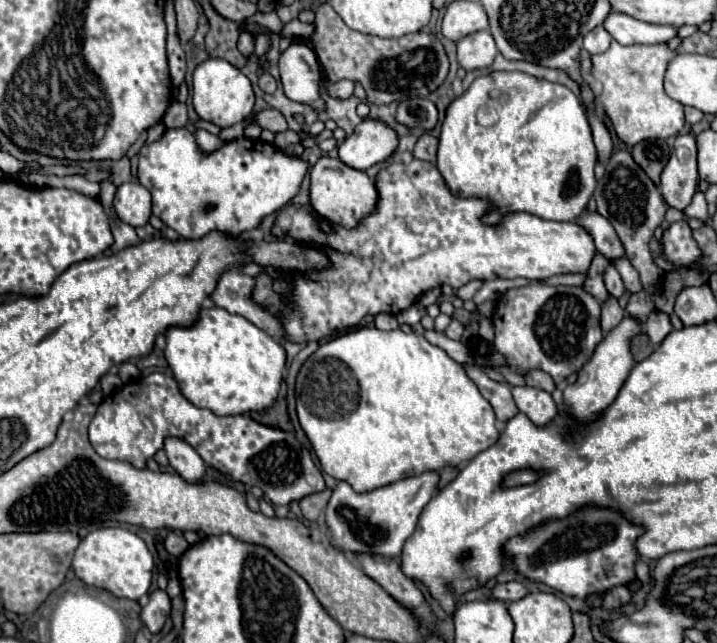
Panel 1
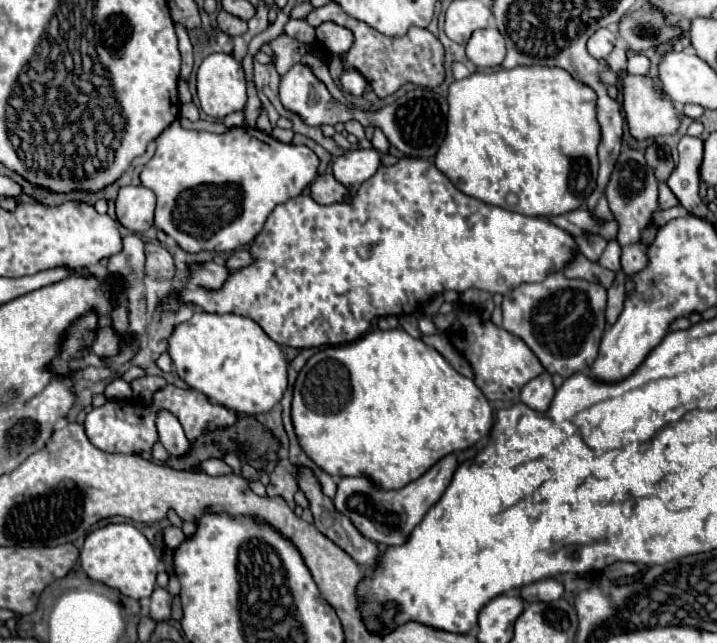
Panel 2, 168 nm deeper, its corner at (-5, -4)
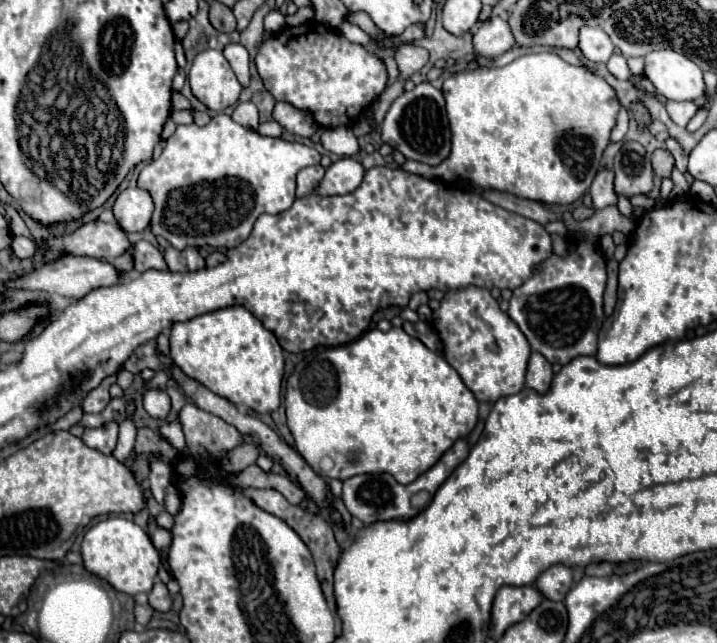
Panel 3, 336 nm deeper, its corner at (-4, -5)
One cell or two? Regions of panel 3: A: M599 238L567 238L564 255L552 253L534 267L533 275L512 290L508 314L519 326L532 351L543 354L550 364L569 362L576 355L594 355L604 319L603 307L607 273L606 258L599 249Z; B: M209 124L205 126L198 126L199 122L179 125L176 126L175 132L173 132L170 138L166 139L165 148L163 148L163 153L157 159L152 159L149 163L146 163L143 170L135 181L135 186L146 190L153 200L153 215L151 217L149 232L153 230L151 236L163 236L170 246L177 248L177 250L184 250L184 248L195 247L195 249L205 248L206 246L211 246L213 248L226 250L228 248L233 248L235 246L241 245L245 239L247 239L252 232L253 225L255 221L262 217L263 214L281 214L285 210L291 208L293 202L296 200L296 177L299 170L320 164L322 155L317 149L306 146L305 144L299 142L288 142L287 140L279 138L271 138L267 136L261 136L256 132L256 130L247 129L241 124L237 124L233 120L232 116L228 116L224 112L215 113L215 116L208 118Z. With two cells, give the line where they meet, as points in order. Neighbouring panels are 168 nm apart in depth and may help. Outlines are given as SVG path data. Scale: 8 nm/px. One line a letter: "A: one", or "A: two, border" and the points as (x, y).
A: one
B: one

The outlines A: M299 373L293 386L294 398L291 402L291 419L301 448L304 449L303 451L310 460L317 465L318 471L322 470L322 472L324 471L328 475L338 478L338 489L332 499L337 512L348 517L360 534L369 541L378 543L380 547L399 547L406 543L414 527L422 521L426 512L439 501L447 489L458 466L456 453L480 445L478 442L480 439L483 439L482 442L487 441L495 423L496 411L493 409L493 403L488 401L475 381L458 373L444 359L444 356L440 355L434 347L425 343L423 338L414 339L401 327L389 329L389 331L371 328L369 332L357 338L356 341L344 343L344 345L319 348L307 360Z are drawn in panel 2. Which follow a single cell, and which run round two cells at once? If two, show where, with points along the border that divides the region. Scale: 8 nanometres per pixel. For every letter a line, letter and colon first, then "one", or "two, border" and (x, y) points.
A: two, border (455, 454), (440, 458), (421, 476), (396, 489), (382, 490), (365, 476), (338, 478)

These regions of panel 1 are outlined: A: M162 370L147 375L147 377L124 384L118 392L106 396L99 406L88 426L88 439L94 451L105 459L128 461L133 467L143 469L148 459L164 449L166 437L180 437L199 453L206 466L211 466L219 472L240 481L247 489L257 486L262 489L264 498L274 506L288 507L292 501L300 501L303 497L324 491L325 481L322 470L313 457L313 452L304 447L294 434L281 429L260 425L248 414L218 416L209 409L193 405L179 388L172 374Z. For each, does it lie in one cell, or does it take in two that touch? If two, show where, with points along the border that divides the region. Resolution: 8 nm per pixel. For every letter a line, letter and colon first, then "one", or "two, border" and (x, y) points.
A: one

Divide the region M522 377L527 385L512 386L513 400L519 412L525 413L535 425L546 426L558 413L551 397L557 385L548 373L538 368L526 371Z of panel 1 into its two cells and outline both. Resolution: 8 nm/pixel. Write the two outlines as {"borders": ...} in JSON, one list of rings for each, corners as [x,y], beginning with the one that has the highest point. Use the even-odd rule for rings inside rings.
{"borders":[[[[533,368],[526,371],[522,377],[525,379],[525,383],[530,385],[530,387],[543,389],[544,391],[548,391],[548,393],[552,393],[557,386],[548,373],[545,373],[538,368]]],[[[530,385],[512,386],[512,395],[519,412],[525,413],[535,425],[546,426],[558,413],[552,393],[543,389]]]]}

